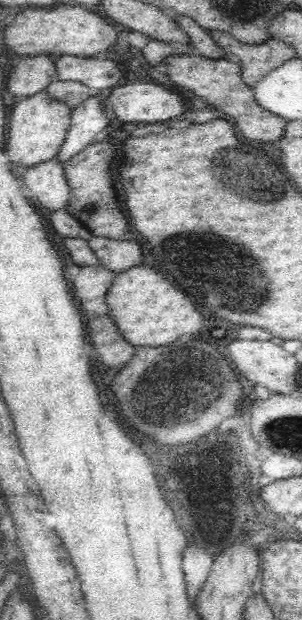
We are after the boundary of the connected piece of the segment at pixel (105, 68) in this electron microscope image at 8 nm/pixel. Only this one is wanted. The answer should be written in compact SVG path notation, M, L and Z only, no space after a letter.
M63 53L58 56L55 66L59 79L79 80L93 91L100 91L99 88L119 86L125 76L123 64L113 58L111 53L95 57Z

